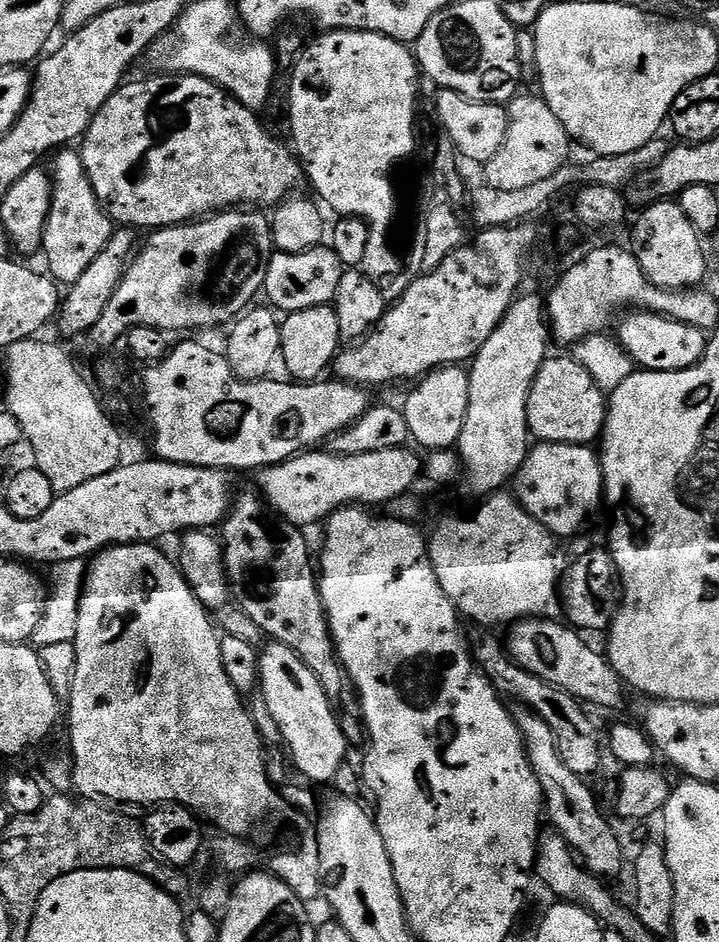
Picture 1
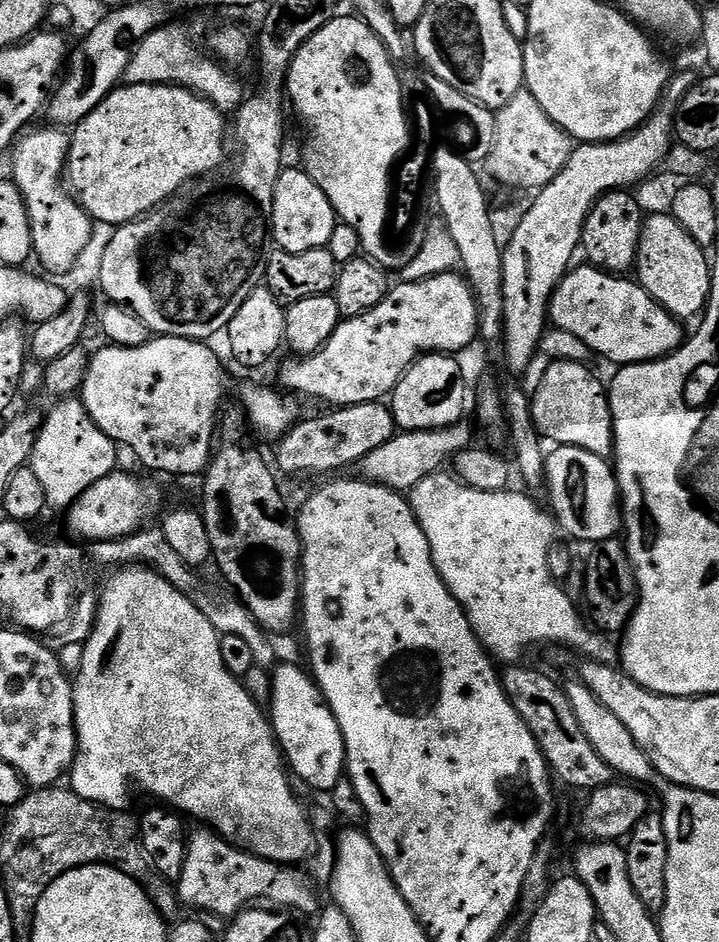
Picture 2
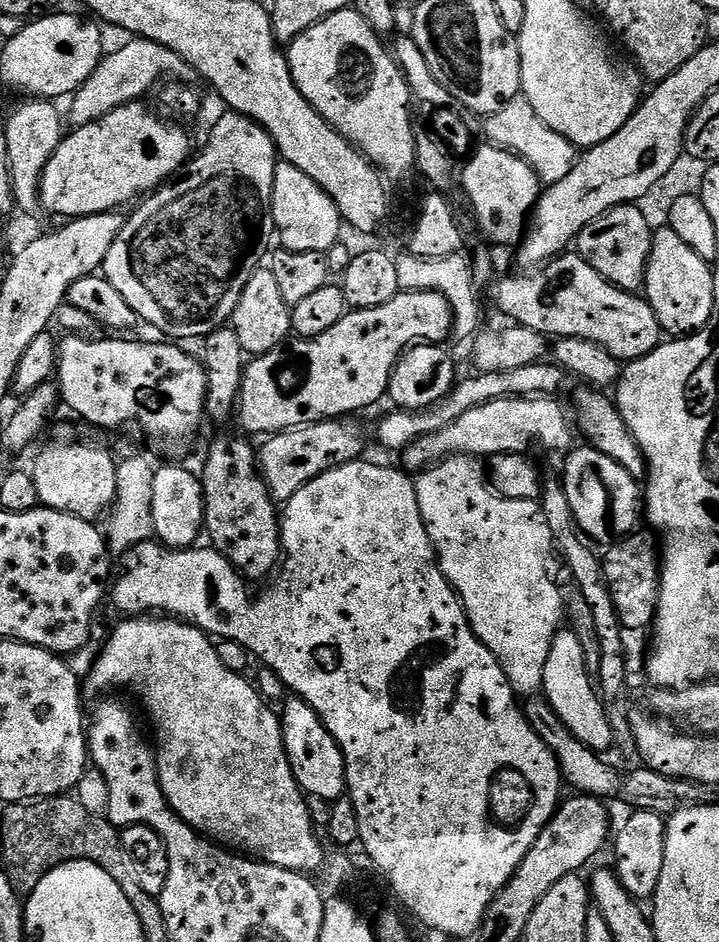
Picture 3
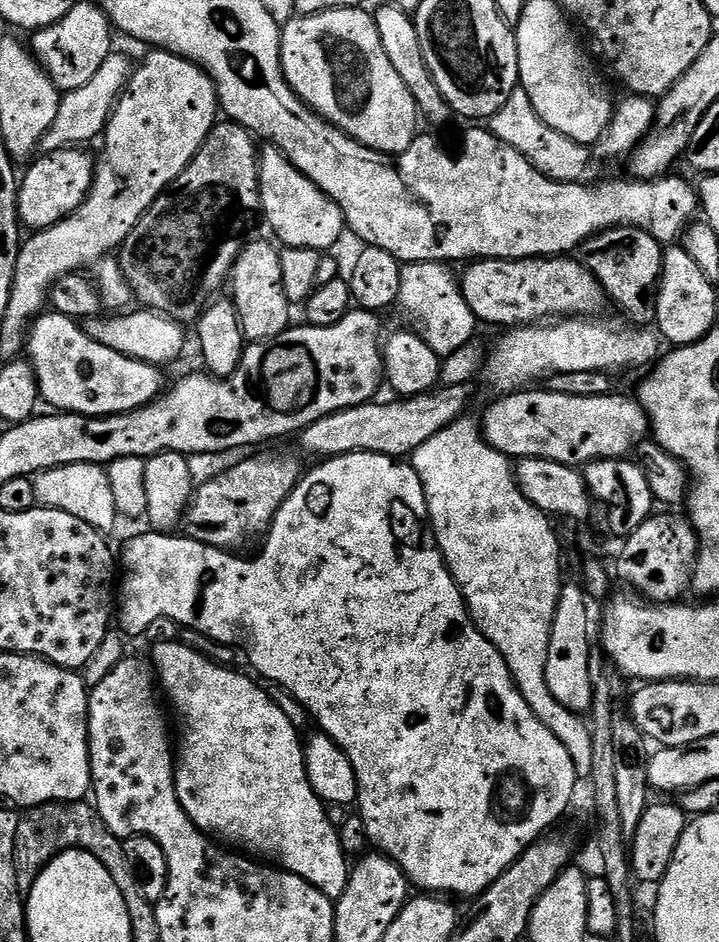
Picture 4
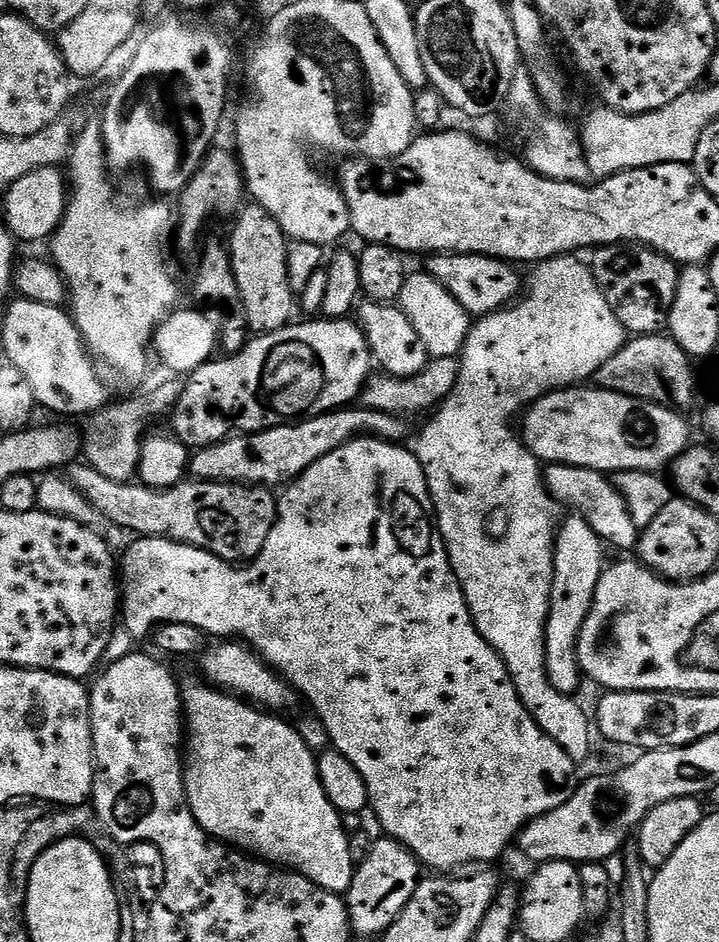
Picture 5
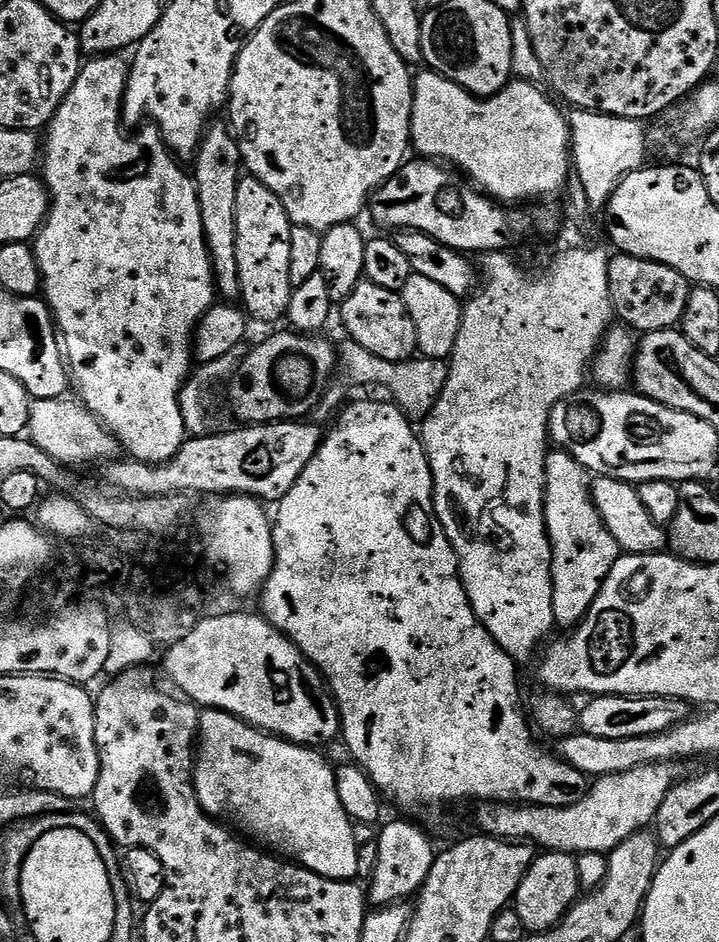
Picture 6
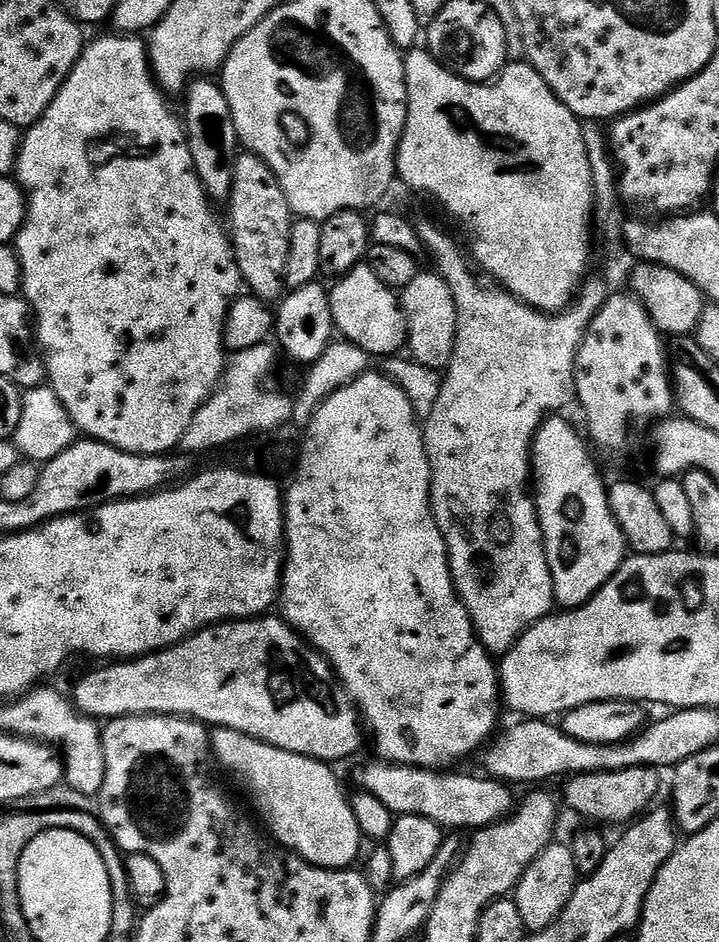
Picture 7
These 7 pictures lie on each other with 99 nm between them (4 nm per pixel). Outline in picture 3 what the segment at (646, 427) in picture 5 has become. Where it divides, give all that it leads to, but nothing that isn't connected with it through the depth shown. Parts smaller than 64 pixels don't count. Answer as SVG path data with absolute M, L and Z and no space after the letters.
M509 398L474 406L474 410L466 410L458 422L450 422L450 426L442 426L442 430L426 434L403 449L403 467L409 473L419 474L441 460L447 460L449 456L491 458L507 452L524 454L529 451L527 448L531 444L541 444L544 448L563 453L573 447L574 424L558 401L556 398Z

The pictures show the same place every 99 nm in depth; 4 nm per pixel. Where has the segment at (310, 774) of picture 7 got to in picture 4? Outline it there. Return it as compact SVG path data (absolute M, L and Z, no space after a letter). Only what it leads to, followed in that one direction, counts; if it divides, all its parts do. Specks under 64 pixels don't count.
M183 642L158 645L152 652L150 664L158 681L159 691L163 695L164 692L168 695L168 700L172 703L173 710L176 711L176 720L180 723L180 744L178 740L178 751L174 756L176 793L182 810L186 810L186 814L192 819L194 826L200 829L205 836L215 838L221 845L231 846L237 853L247 854L257 861L267 862L269 865L282 868L284 871L310 882L318 890L322 890L322 894L326 894L333 902L339 900L342 890L346 890L350 864L349 861L344 861L347 859L340 845L340 834L336 827L328 821L327 807L324 801L318 798L318 794L314 794L314 790L310 786L304 765L302 736L291 724L290 719L278 710L278 706L270 699L267 691L263 687L260 689L261 685L251 675L248 677L243 676L240 672L231 672L234 671L231 667L213 663L203 651L191 648L190 645Z

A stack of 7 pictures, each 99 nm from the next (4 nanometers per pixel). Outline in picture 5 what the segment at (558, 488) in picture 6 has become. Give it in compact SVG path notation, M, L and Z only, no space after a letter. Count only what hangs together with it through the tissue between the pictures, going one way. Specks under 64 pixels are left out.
M572 514L569 520L559 525L556 534L556 557L554 558L554 578L550 594L550 610L546 622L546 670L554 690L563 696L572 696L578 691L582 681L580 671L579 646L582 628L592 609L596 587L600 575L604 573L605 545L598 534L581 516Z

